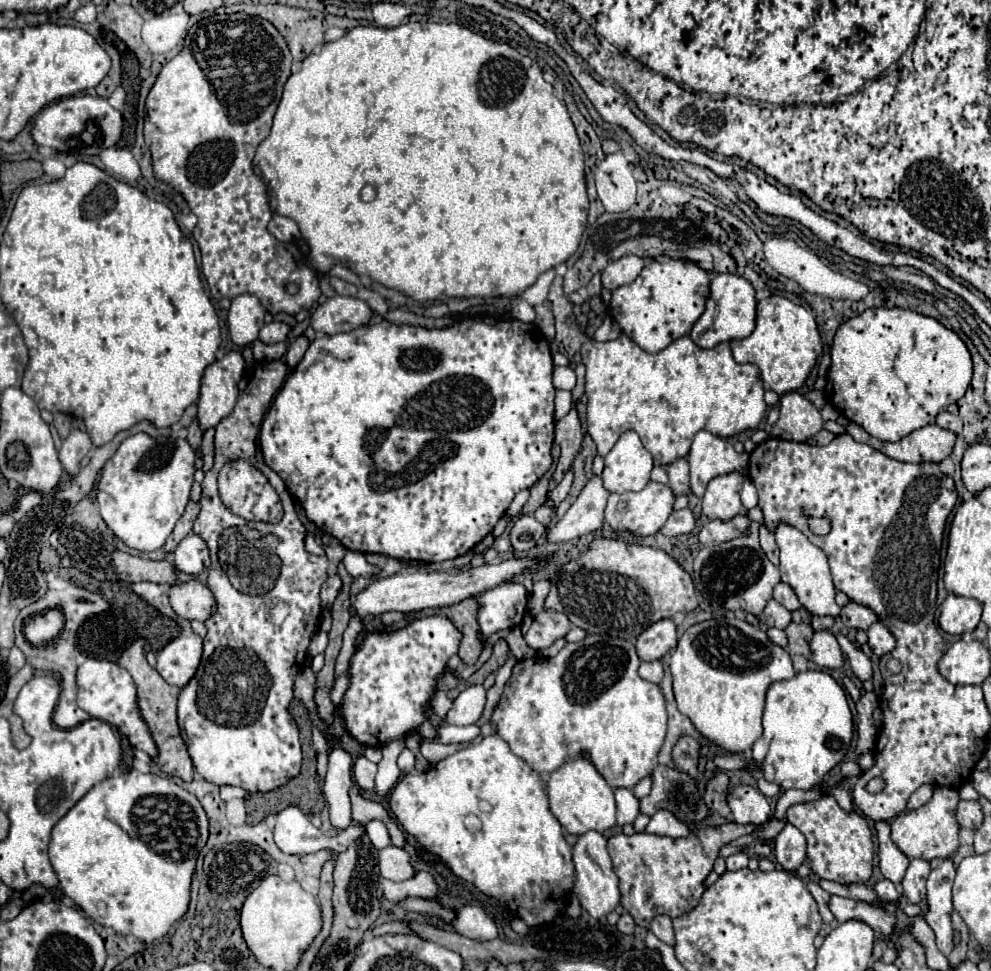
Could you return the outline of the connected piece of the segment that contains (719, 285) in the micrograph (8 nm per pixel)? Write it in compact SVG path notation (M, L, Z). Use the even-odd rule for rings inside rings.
M716 274L710 282L706 310L692 326L690 338L700 348L714 348L720 342L730 342L736 338L750 336L756 326L754 320L756 320L756 298L754 298L752 284L736 274ZM716 306L718 306L718 316L716 316Z

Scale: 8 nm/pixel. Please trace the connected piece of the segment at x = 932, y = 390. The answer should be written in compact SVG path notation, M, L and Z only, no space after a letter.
M872 308L872 310L866 310L864 314L848 320L846 324L842 324L838 328L838 332L834 336L834 344L832 344L832 366L830 366L828 378L830 378L830 382L828 382L828 388L826 388L826 396L832 398L832 404L834 404L834 408L840 414L844 414L848 420L852 420L854 424L862 426L866 432L870 432L872 436L876 436L880 440L898 442L904 436L908 436L910 432L932 424L940 410L944 410L946 406L954 404L956 400L960 400L964 396L964 392L966 392L966 388L968 388L968 384L972 380L972 359L966 344L958 338L958 334L948 330L948 328L944 328L938 320L922 316L922 314L912 312L912 310L904 310L904 308Z

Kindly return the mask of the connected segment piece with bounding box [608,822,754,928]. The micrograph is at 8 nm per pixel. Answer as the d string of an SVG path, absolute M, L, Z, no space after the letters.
M730 822L720 828L702 828L698 832L692 832L688 838L676 840L668 836L654 836L648 832L632 836L612 836L608 840L608 852L614 864L614 872L620 878L622 906L642 928L648 928L650 920L658 914L678 918L690 912L706 890L704 878L710 874L720 848L744 834L750 834L752 830L752 824Z

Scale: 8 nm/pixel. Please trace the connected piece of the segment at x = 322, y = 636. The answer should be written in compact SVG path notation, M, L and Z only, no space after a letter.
M318 631L314 634L312 642L308 647L307 653L309 656L314 657L317 654L324 653L328 645L328 633L323 631Z

